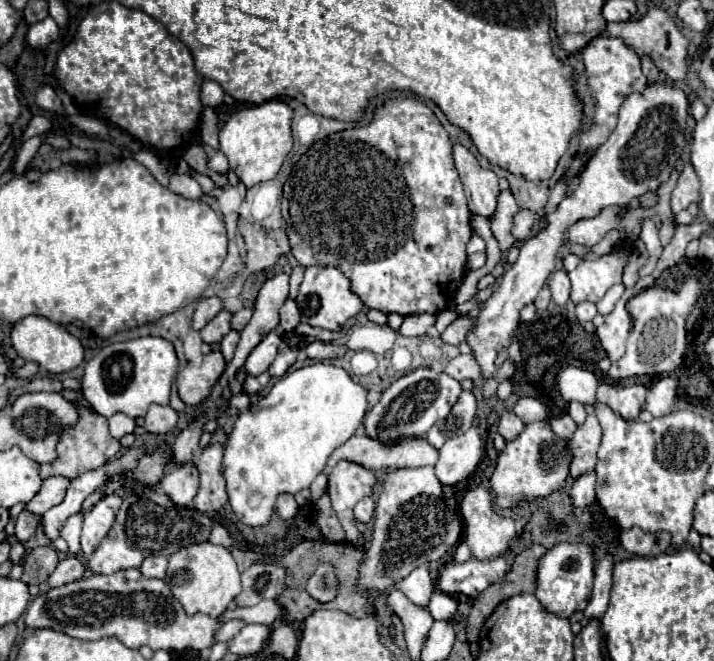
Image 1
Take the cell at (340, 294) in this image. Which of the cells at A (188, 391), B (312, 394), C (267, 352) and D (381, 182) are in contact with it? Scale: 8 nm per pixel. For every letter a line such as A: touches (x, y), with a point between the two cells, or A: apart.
A: apart
B: apart
C: apart
D: touches (343, 274)

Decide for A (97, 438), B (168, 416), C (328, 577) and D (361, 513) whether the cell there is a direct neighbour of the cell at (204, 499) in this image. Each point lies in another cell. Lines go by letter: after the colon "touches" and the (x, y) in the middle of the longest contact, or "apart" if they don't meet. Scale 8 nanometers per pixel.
A: apart
B: apart
C: apart
D: apart

